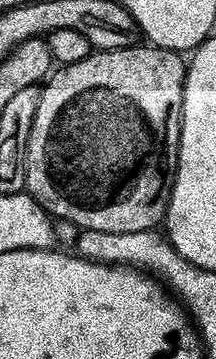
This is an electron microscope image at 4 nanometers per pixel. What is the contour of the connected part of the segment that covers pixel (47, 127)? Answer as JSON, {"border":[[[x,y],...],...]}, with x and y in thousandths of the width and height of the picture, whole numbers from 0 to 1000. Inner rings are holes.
{"border":[[[620,123],[528,139],[435,136],[384,167],[250,192],[218,226],[190,240],[181,301],[167,304],[144,345],[139,390],[120,404],[120,513],[116,529],[213,593],[250,610],[306,607],[375,641],[440,646],[662,646],[731,638],[764,616],[782,577],[782,538],[801,521],[801,493],[819,476],[819,437],[838,398],[838,292],[856,253],[856,201],[866,173],[824,142],[764,139],[704,123]]]}

